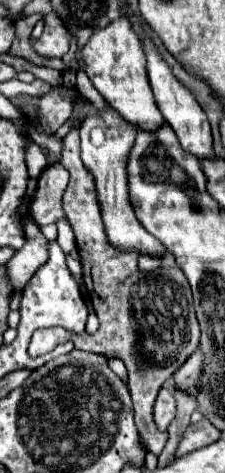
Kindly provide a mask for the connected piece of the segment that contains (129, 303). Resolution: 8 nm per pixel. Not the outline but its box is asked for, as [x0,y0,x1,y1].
[29,120,201,454]

